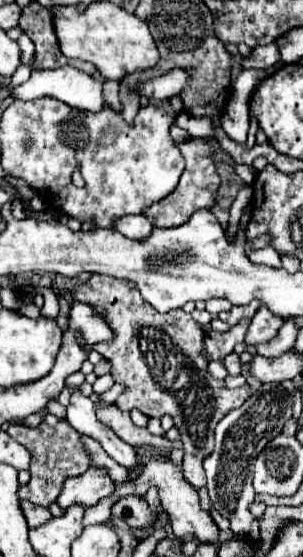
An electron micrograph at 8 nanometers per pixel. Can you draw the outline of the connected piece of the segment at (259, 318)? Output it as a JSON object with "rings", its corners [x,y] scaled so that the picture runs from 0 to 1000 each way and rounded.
{"rings":[[[865,549],[865,553],[832,567],[832,582],[825,582],[825,589],[818,589],[812,614],[832,618],[832,621],[845,621],[845,618],[858,618],[858,614],[891,614],[891,610],[917,600],[917,592],[924,592],[931,582],[937,582],[937,575],[931,575],[924,567],[898,564],[878,549]]]}

